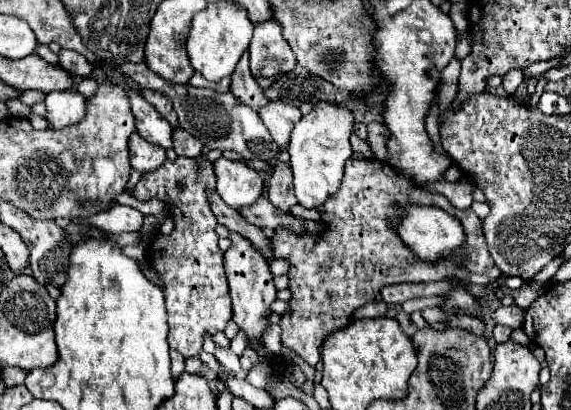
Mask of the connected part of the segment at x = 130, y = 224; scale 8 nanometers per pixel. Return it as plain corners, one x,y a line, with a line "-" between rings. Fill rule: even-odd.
115,204
113,208
99,212
95,216
89,216
89,218
73,218
72,220
75,224
82,224
81,219
103,232
113,232
113,234
137,232
143,224
143,214
139,210
131,206
121,206
121,204

